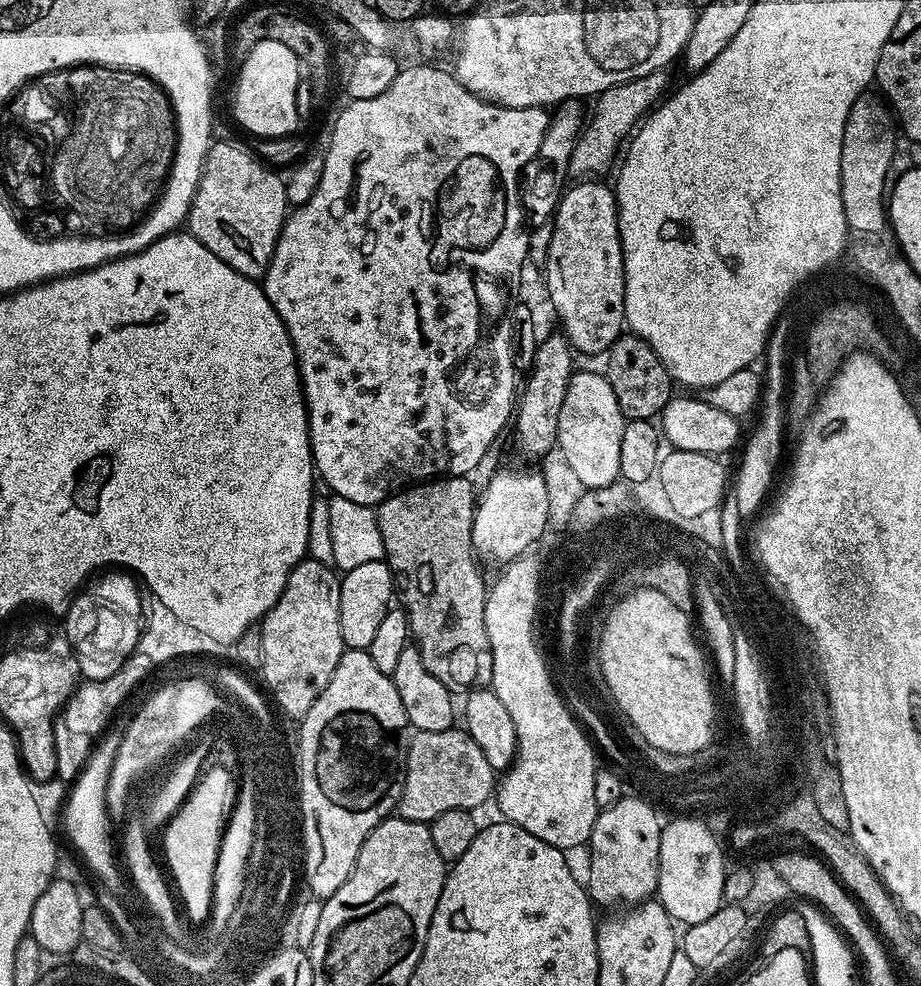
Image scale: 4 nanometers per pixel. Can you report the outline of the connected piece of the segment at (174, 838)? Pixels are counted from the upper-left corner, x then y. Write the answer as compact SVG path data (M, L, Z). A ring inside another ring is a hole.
M213 766L207 769L207 771L205 771L203 775L201 775L196 781L195 787L185 798L184 804L181 805L179 809L177 809L175 814L173 814L172 819L168 821L168 823L164 825L162 829L162 835L164 835L164 856L166 859L168 859L169 870L172 871L172 876L170 874L171 883L174 885L175 891L178 893L179 903L181 905L182 903L184 903L184 908L186 911L188 911L189 918L192 919L194 923L196 923L196 926L203 925L207 920L209 913L212 911L212 879L214 878L214 874L216 873L216 859L218 858L218 854L220 853L220 840L224 836L224 830L228 823L228 817L231 816L232 808L236 804L237 789L237 781L235 779L232 781L232 776L227 772L226 769L219 768L219 766Z

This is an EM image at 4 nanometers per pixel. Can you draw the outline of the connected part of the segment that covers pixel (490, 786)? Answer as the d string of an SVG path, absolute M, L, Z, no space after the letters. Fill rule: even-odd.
M463 727L416 732L406 744L399 819L431 825L432 820L438 818L438 814L446 814L446 810L476 810L479 804L493 799L497 783L497 773L492 771L490 762L486 762L482 750L478 750L478 742L474 742Z

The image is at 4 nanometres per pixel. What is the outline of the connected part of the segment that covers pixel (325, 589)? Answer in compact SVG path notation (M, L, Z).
M305 558L290 570L290 578L286 582L286 590L282 590L282 598L258 627L262 634L262 662L264 663L262 675L272 691L274 699L280 703L279 711L286 715L296 715L303 718L314 706L318 694L326 690L326 682L330 682L330 674L334 674L334 666L345 652L344 639L342 638L342 625L338 622L338 598L340 597L340 576L335 567L323 564L320 560Z

